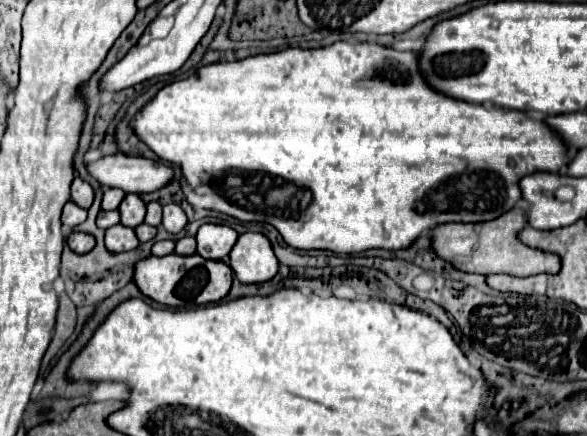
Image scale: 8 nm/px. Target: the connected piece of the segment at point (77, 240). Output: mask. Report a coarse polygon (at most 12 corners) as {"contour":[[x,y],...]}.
{"contour":[[71,232],[67,244],[73,252],[85,254],[95,238],[85,232]]}

